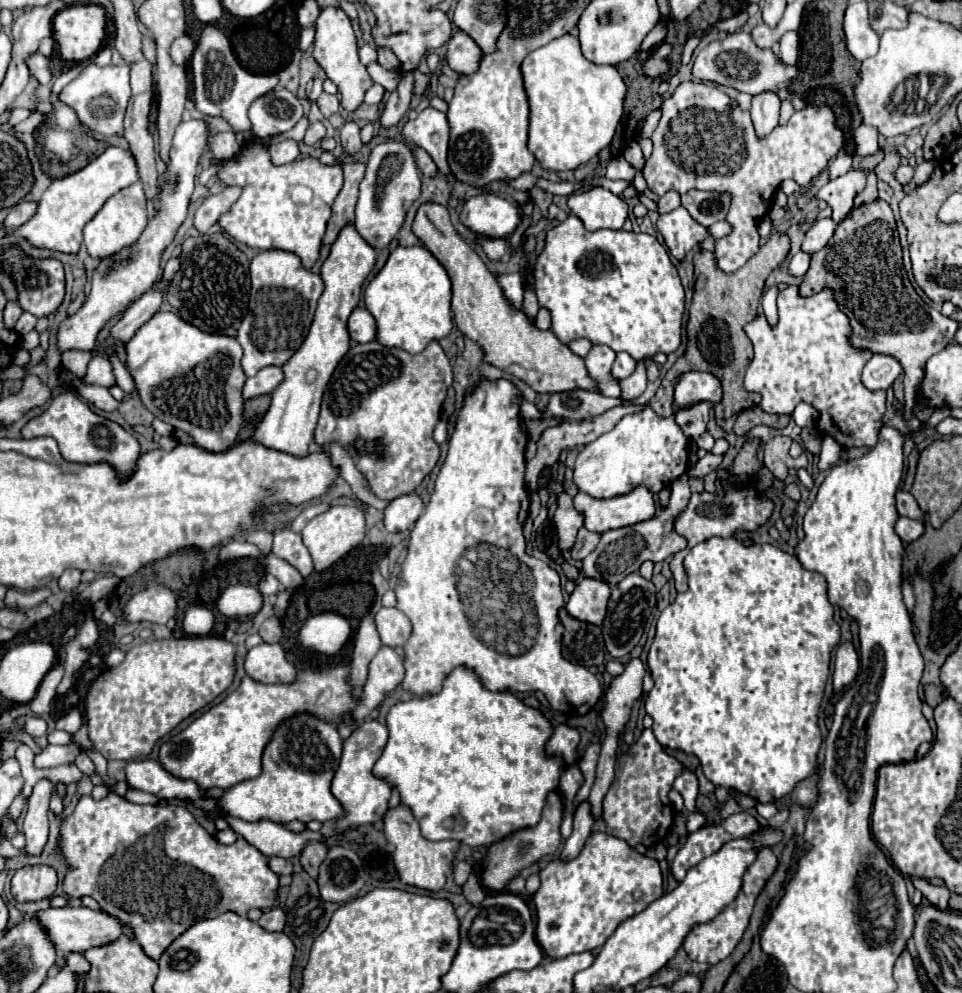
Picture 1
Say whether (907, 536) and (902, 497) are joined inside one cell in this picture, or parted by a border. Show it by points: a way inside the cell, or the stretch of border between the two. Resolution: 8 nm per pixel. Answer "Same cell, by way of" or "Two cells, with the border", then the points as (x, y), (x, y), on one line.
Two cells, with the border (899, 516), (911, 517), (912, 519), (922, 520)

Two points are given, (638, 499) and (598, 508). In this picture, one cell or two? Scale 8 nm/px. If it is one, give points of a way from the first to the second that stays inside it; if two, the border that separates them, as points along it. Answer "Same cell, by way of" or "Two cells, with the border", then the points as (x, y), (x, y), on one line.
Same cell, by way of (618, 504)

